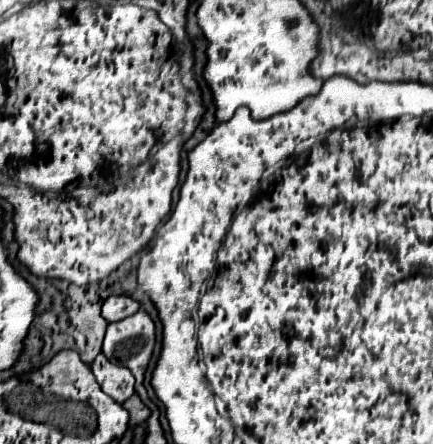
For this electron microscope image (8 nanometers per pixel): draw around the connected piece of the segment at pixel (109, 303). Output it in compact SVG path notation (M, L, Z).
M109 296L103 304L103 318L107 322L119 322L125 320L127 316L133 316L137 310L141 308L141 304L137 300L133 300L131 296Z

